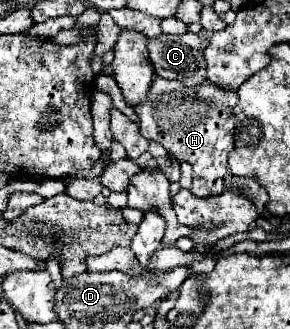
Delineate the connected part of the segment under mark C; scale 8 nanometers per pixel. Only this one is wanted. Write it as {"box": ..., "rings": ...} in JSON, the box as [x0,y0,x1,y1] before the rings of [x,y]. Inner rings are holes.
{"box":[148,32,206,88],"rings":[[[188,32],[184,36],[158,36],[148,40],[150,62],[158,76],[182,82],[188,88],[206,82],[206,60],[202,58],[202,38]]]}

